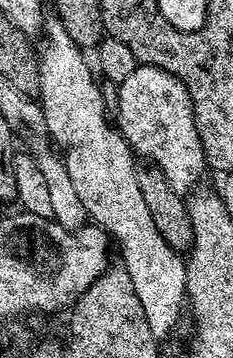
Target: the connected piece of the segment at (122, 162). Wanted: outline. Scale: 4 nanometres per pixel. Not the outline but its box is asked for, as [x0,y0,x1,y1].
[37,18,188,342]

